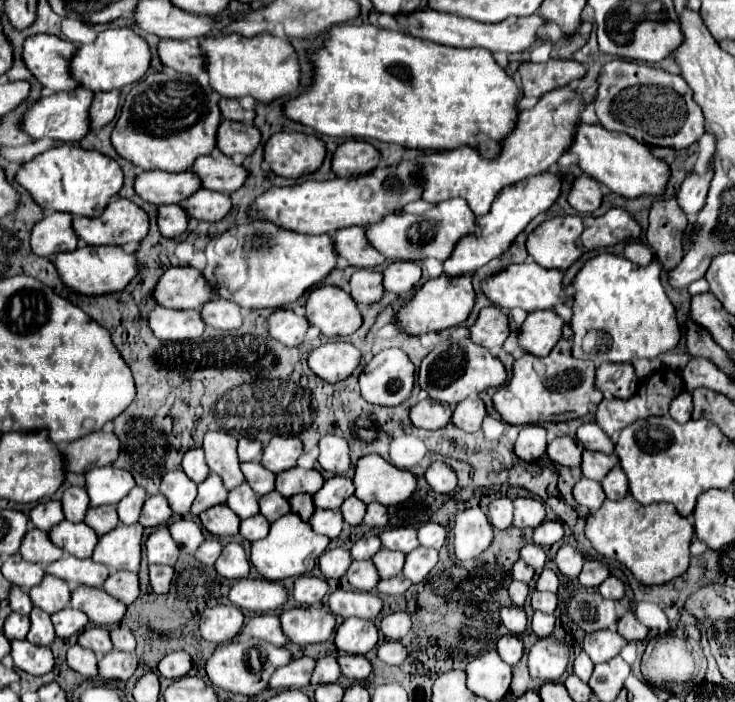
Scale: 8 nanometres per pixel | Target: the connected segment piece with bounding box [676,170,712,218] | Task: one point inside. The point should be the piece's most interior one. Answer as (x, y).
(691, 196)

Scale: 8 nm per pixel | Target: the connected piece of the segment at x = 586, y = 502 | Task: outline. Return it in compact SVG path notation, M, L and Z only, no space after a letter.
M582 478L576 486L574 486L574 498L578 504L586 506L588 510L598 510L604 500L606 500L606 494L602 490L602 484L600 482L594 482L594 480L588 480L588 478Z

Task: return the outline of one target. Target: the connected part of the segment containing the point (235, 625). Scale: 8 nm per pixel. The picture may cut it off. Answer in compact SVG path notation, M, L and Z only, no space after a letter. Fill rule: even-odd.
M220 604L214 608L206 608L200 618L200 634L204 640L222 644L230 642L242 628L244 624L244 614L240 608L232 604Z

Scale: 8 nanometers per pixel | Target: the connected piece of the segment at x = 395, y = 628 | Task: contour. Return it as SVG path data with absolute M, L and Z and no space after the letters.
M394 612L382 618L380 622L380 632L388 638L388 640L402 640L412 628L412 620L408 612Z

